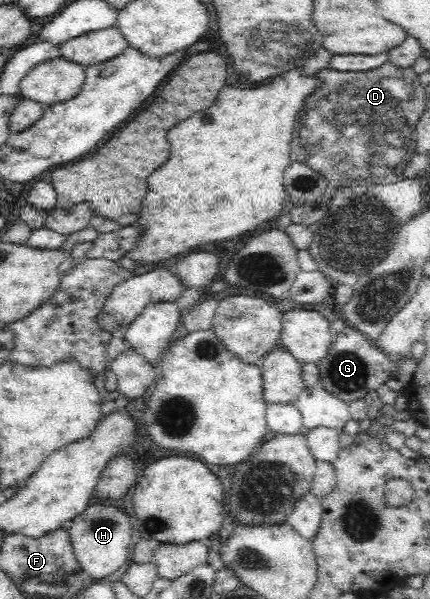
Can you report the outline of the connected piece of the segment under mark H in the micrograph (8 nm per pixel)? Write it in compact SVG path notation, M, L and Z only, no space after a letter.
M94 505L74 516L66 525L76 559L87 580L88 577L104 579L128 561L131 555L132 535L136 534L136 527L132 525L130 518L116 507Z

